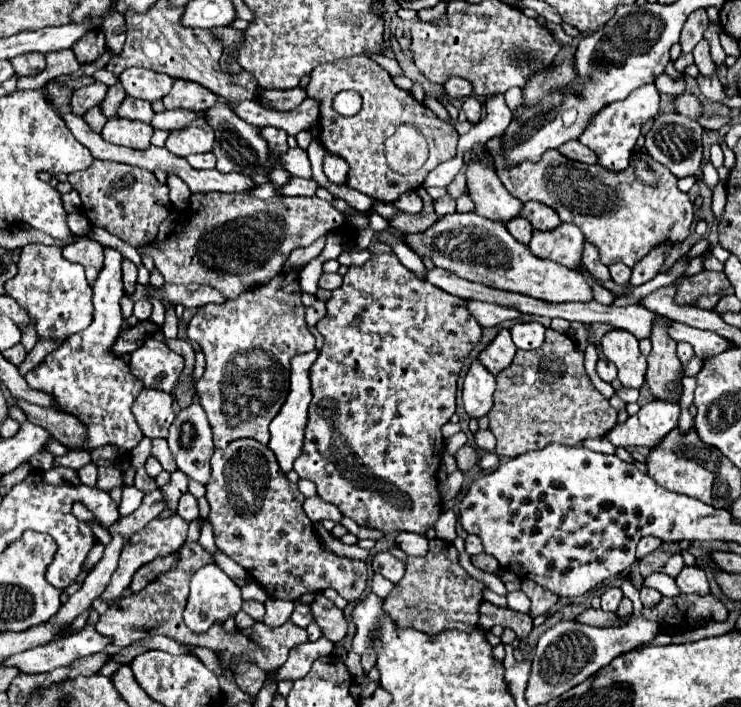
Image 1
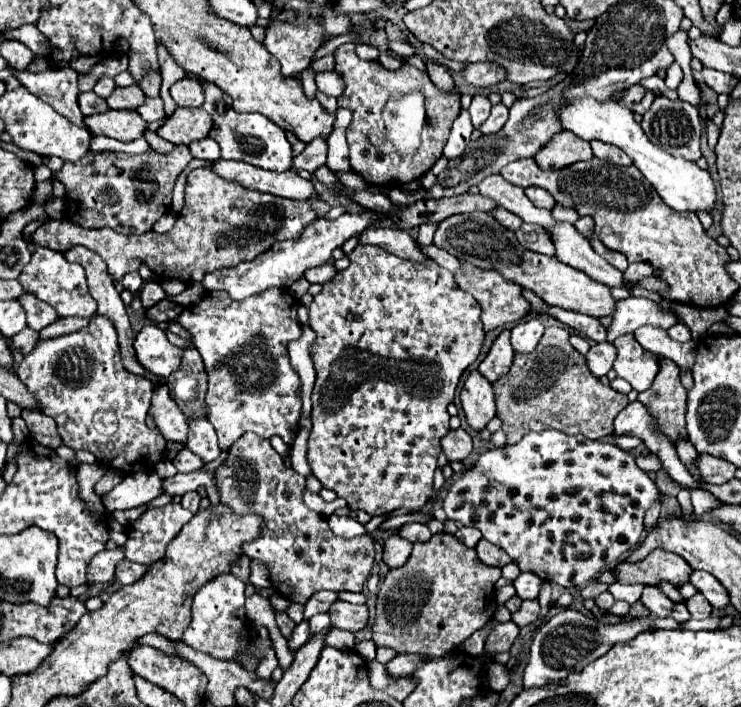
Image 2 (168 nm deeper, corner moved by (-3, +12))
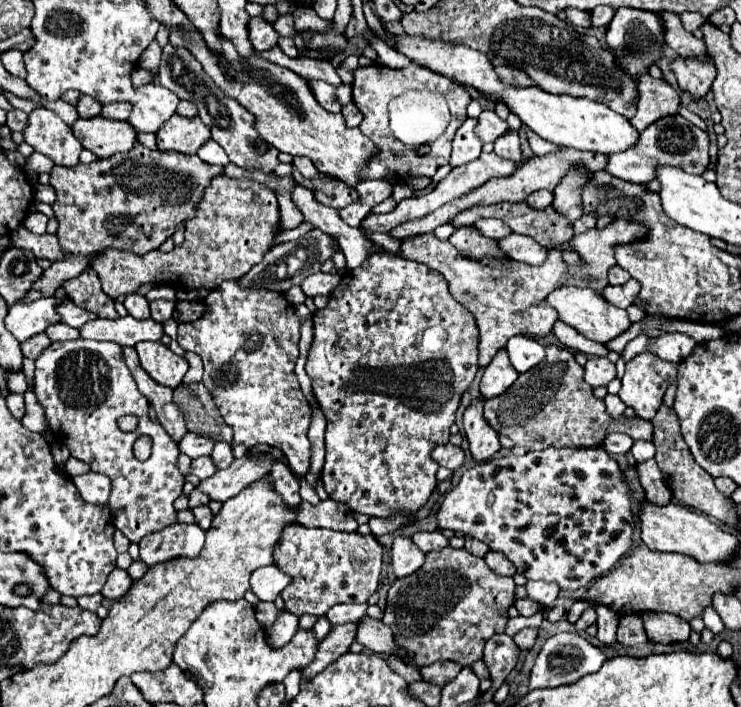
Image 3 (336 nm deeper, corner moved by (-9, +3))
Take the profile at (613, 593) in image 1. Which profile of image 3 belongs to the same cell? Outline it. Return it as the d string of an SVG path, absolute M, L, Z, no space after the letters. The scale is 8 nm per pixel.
M600 605L596 609L598 613L598 633L596 637L604 643L604 645L614 645L616 641L616 629L618 629L618 615L612 611L612 609L606 609L604 605Z

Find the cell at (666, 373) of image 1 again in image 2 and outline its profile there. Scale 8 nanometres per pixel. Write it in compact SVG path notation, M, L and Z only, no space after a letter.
M660 360L660 372L652 388L638 394L638 402L648 408L648 412L658 424L658 430L674 444L678 438L686 438L684 396L686 390L680 384L678 366L672 360Z

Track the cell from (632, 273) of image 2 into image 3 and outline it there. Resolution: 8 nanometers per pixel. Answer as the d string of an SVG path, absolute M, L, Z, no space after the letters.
M630 279L630 281L624 283L624 285L616 285L616 287L608 285L608 287L602 291L602 295L604 295L610 303L614 303L616 307L622 307L622 309L626 309L628 305L632 305L634 299L638 297L638 293L640 293L640 285L638 285L638 281L634 281L634 279Z

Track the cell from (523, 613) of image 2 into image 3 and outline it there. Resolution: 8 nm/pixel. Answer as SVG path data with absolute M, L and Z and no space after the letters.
M526 627L526 629L522 629L520 633L516 633L514 641L516 641L516 645L518 645L520 649L530 649L530 647L534 645L536 637L538 637L538 629L536 629L536 627Z

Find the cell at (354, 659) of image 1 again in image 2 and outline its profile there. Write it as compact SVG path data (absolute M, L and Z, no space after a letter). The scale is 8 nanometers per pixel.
M364 640L364 642L358 642L356 644L356 652L360 654L360 656L364 656L364 660L374 660L374 656L376 656L376 644L372 644L372 640Z

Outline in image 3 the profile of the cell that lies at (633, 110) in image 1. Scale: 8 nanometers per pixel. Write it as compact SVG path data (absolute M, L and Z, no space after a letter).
M666 115L658 121L654 121L652 125L648 125L642 133L638 143L624 151L624 153L610 154L608 157L608 165L606 171L614 177L620 177L624 181L632 181L632 183L648 183L654 179L654 167L656 165L674 165L680 167L688 173L698 173L702 175L708 165L708 133L702 131L700 127L696 127L694 123L690 123L688 119L684 119L682 115Z

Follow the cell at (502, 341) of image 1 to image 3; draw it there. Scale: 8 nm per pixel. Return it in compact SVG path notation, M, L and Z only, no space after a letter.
M500 349L484 371L484 377L480 381L480 393L486 399L502 395L516 379L518 379L518 371L510 365L506 349Z

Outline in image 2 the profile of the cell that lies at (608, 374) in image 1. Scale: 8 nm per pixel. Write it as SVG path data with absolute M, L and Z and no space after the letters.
M602 342L602 344L594 344L588 350L586 364L588 364L590 372L600 378L600 376L606 376L608 370L612 370L614 358L616 358L616 348L608 342Z

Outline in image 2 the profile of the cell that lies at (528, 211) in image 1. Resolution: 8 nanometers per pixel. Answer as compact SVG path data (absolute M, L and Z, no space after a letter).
M526 188L524 190L526 192L526 196L534 202L534 206L540 206L540 208L546 208L546 210L552 210L554 208L554 200L552 200L552 196L544 190L544 188Z

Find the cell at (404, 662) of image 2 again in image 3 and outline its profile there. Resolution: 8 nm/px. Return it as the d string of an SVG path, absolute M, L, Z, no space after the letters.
M444 661L444 663L432 663L428 667L422 667L420 669L420 675L424 681L432 683L432 685L438 685L438 687L444 687L446 683L450 683L458 673L462 671L462 667L458 663L452 663L452 661Z

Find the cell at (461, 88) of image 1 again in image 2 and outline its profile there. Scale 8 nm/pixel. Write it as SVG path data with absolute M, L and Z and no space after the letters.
M476 62L476 64L468 64L464 78L478 88L488 88L504 82L506 70L496 62Z

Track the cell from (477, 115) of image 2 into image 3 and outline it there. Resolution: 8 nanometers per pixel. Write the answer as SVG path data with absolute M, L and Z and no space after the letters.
M482 111L478 117L478 125L476 125L476 135L480 141L484 143L494 143L498 135L502 135L504 131L508 131L508 123L502 121L494 111Z

